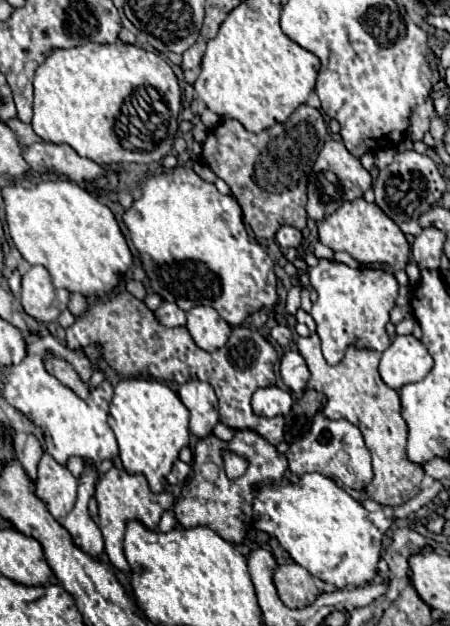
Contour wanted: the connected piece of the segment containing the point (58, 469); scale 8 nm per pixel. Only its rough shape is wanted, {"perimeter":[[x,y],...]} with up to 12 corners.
{"perimeter":[[42,454],[36,496],[62,520],[74,508],[78,480]]}

